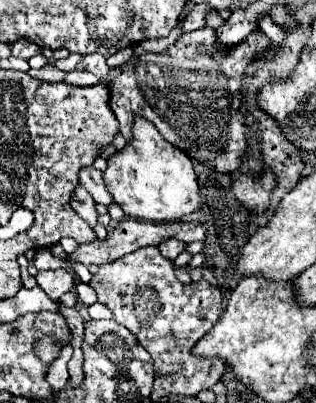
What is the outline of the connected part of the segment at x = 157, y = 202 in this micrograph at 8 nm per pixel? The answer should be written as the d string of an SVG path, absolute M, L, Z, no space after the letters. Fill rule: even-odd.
M137 117L133 123L133 141L127 143L123 151L115 153L107 165L109 167L103 173L107 191L129 217L151 223L167 223L179 221L181 217L201 209L199 181L193 161L165 141L161 133L143 117Z

